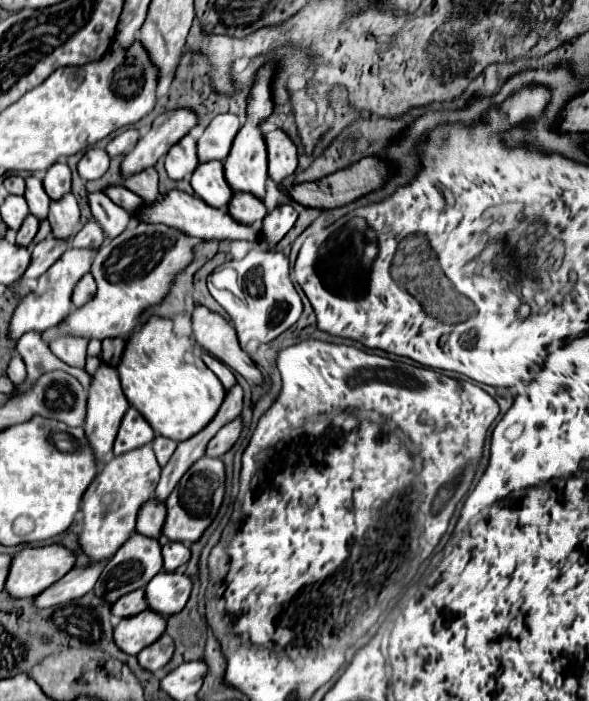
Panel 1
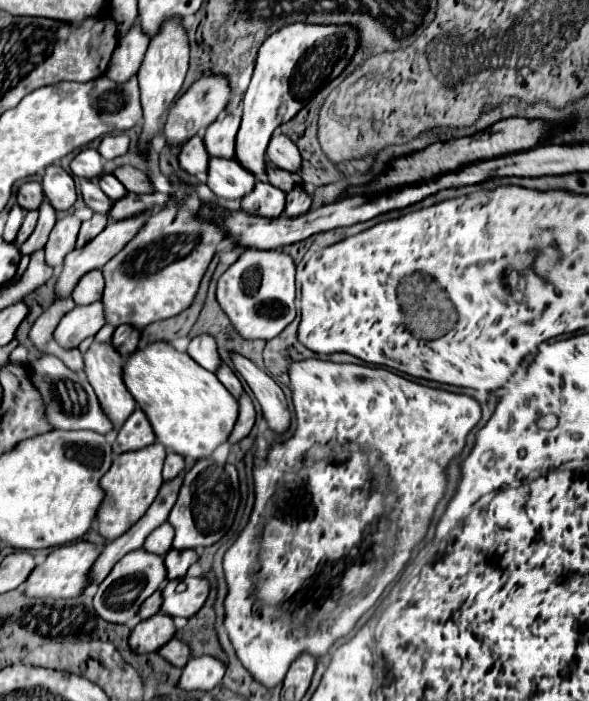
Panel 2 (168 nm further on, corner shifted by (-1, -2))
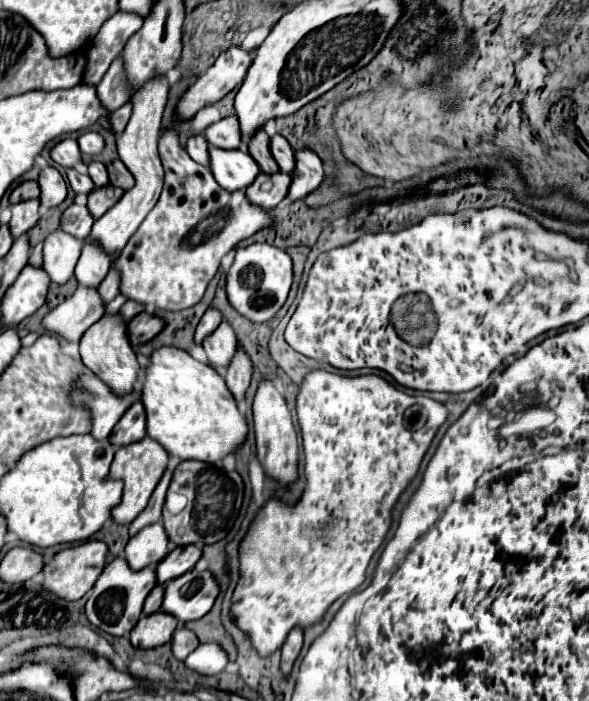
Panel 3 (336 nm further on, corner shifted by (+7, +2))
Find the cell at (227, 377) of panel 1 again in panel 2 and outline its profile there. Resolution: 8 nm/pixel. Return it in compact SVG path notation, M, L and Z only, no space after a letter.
M198 335L190 341L188 347L188 355L202 365L204 369L216 371L218 363L220 363L220 355L218 355L218 347L216 347L216 339L212 335Z

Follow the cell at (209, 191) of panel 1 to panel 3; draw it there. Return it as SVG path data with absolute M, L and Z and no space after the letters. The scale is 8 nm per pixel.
M208 147L210 151L210 169L216 179L216 183L226 191L238 191L246 189L256 175L260 173L256 161L250 157L250 153L242 149L218 149Z

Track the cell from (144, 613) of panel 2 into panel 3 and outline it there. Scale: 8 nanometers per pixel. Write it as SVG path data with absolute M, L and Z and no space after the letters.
M156 585L156 587L150 591L150 595L146 597L144 615L150 615L150 613L154 613L154 611L160 609L160 605L162 605L162 595L164 595L164 587L162 587L162 585Z

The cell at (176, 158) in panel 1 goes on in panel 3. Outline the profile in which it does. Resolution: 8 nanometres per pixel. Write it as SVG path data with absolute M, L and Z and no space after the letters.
M192 135L186 143L186 153L200 165L208 167L210 159L208 159L208 143L204 139L204 135Z

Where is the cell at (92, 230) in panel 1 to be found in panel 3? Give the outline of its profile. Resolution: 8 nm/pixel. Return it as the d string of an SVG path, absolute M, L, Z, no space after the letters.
M72 205L64 211L62 215L62 229L70 235L74 235L76 239L84 241L92 229L92 223L94 223L94 217L90 215L88 207L80 207L80 205Z

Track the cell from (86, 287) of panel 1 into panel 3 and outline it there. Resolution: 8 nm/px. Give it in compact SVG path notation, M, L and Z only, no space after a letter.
M84 243L82 255L76 263L74 277L82 287L98 287L110 269L110 255L94 243Z

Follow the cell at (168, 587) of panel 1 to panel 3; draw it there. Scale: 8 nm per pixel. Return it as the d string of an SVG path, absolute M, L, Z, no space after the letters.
M188 571L172 579L164 591L162 609L178 621L192 621L206 615L218 595L218 585L210 571Z

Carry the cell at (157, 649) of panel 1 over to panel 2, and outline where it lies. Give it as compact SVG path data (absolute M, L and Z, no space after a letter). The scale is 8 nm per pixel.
M172 639L172 641L166 643L158 653L160 653L162 657L166 657L172 665L184 667L184 665L188 663L192 651L190 651L190 647L188 647L186 643L182 643L182 641L178 641L178 639Z

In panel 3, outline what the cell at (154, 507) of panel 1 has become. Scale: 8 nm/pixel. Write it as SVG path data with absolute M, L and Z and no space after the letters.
M154 523L144 527L134 535L126 545L126 561L132 569L142 569L148 565L156 565L168 553L168 539L162 523Z

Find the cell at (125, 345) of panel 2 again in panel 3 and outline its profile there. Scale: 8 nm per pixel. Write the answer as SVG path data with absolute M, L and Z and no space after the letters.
M138 313L136 317L132 317L126 325L126 331L128 331L128 339L132 345L140 345L140 343L146 343L150 341L154 335L158 335L164 327L164 321L158 319L158 317L152 317L148 313Z

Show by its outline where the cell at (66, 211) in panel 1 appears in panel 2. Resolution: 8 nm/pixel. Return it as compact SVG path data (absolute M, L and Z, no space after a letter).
M68 215L64 219L60 219L50 237L48 243L44 247L46 251L46 263L50 267L54 267L54 271L62 271L64 265L64 257L76 249L76 237L78 237L78 229L80 229L80 219L76 215Z

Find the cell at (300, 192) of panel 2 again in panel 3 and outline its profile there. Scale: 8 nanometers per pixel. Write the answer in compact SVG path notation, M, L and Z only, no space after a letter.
M310 149L296 151L296 167L292 171L292 183L286 197L292 203L304 199L308 193L318 189L322 179L324 179L324 169L318 155Z

